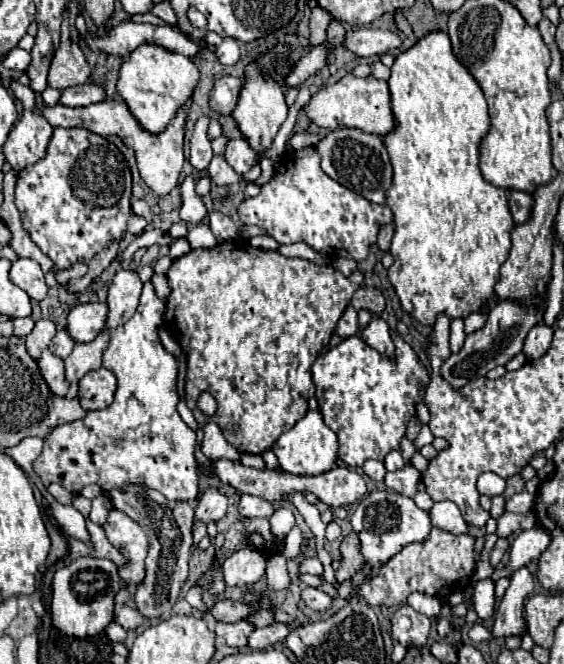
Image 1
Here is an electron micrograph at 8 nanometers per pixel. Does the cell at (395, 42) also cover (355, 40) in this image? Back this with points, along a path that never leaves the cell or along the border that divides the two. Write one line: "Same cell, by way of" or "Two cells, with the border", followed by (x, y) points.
Same cell, by way of (374, 38), (355, 39)

